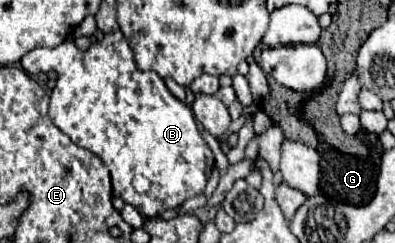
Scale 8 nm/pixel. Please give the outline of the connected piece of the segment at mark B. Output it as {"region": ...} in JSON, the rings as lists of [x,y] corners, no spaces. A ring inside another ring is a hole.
{"region":[[[120,29],[114,33],[106,33],[88,51],[80,51],[72,41],[64,41],[54,49],[34,49],[22,57],[21,66],[29,74],[40,71],[58,73],[48,109],[52,123],[60,131],[64,131],[76,145],[92,151],[102,159],[102,163],[110,171],[114,195],[120,195],[126,203],[134,205],[144,217],[156,217],[166,209],[176,209],[186,199],[204,193],[206,181],[212,175],[214,155],[198,131],[192,109],[168,91],[164,79],[158,77],[158,73],[140,71],[134,65],[134,51],[130,49]],[[135,179],[148,179],[148,191],[138,193],[135,187],[139,182]]]}

